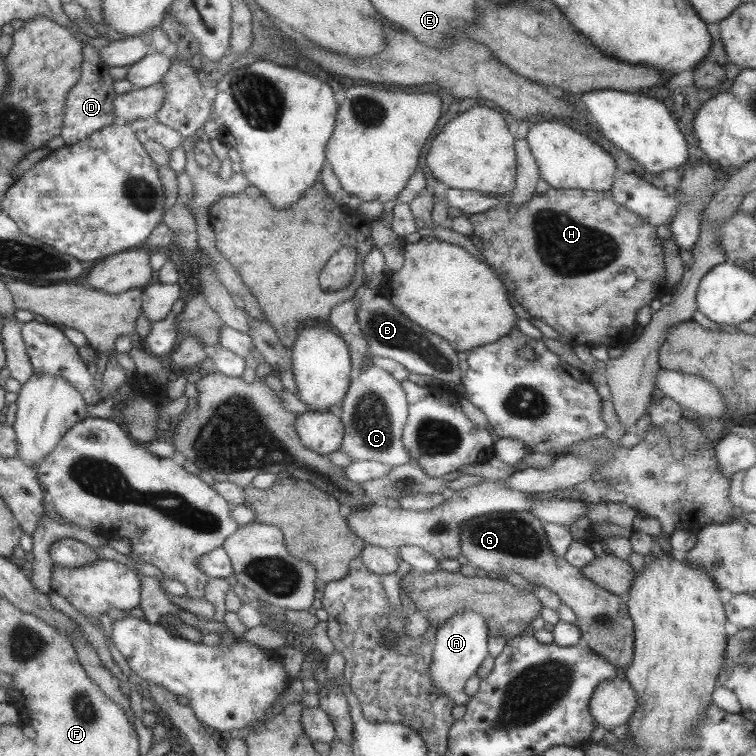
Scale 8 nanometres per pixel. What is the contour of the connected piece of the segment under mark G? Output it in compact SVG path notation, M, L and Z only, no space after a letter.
M500 511L490 512L490 514L480 514L476 516L476 518L470 518L468 522L464 522L464 524L460 526L460 532L462 550L461 555L467 557L469 564L473 565L479 571L479 573L494 575L498 574L498 572L501 572L501 574L507 575L509 573L516 572L516 574L520 574L520 576L523 576L530 583L544 585L547 589L553 590L554 593L558 594L558 596L561 598L562 602L566 603L566 605L570 606L570 608L574 611L574 614L576 615L576 618L578 620L578 626L580 629L581 640L583 644L586 644L586 646L590 647L590 649L592 649L595 653L598 653L598 655L606 658L606 660L610 661L610 663L612 663L615 667L626 669L628 665L632 662L634 656L635 626L632 617L630 616L627 602L624 602L620 595L612 594L609 590L598 586L595 582L592 582L589 578L586 578L586 576L584 576L584 573L581 571L581 568L571 565L565 558L563 558L563 556L557 556L550 547L547 532L544 531L543 521L534 516L533 513L529 513L527 511Z

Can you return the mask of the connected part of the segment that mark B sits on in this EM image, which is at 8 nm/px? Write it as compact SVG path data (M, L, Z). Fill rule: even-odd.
M365 284L356 290L356 295L362 302L357 310L358 324L368 342L370 355L392 358L410 372L432 376L454 387L456 395L460 392L463 378L460 359L458 351L452 348L447 340L412 322L402 311L398 311L398 307L394 307L394 304L382 297L377 288Z

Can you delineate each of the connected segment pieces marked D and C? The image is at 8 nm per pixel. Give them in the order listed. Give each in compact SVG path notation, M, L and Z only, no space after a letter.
M83 42L83 62L81 65L81 76L74 88L70 89L68 99L66 99L66 109L64 109L64 118L61 136L66 144L71 145L80 142L93 132L116 123L112 104L115 96L111 78L111 68L103 63L100 51L90 43Z
M369 364L353 379L338 412L344 426L342 447L338 450L352 461L374 460L386 465L414 463L403 446L403 429L409 416L409 404L401 382L388 371Z

